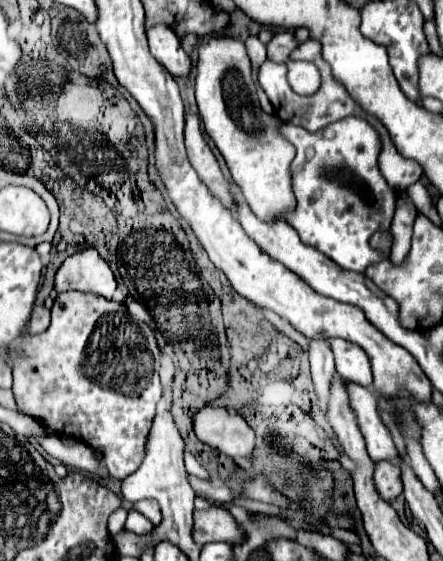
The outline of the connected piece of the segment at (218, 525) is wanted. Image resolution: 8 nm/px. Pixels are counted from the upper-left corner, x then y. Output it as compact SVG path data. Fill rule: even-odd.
M222 507L210 509L194 509L194 525L192 537L196 545L204 545L208 541L224 541L224 543L242 543L244 533L238 529L232 515Z

